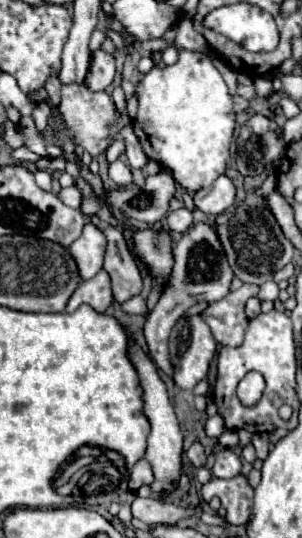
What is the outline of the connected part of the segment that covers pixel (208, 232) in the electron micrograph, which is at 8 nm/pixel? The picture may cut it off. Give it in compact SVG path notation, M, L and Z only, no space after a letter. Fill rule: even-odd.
M208 222L194 224L180 238L180 242L174 248L174 260L176 264L172 270L170 286L164 290L156 308L148 314L148 320L144 324L144 338L148 344L148 354L164 374L174 374L174 368L168 360L168 336L176 320L196 302L222 300L230 292L230 284L234 278L234 272L226 260L226 252L222 252L222 242L218 240L218 232L214 232L214 226Z

